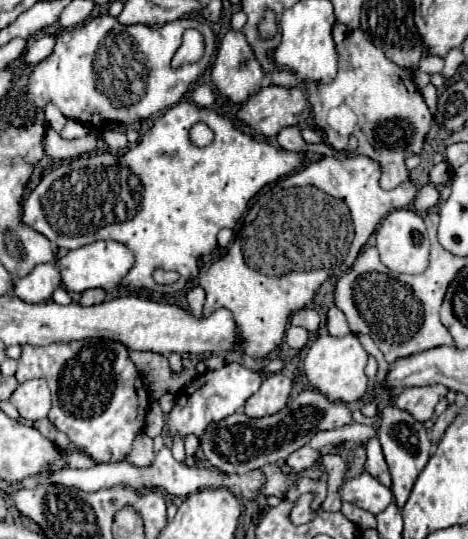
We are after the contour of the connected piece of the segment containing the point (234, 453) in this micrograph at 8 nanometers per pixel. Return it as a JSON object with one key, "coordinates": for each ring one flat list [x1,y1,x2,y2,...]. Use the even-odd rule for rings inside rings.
{"coordinates":[[306,390,306,392,300,392,296,398,292,398,288,402,288,406,284,410,280,410,278,414,272,414,272,416,266,416,266,418,248,418,244,412,236,412,236,414,220,420,216,424,210,424,204,430,204,434,202,434,200,448,202,448,202,452,206,456,206,460,214,468,218,468,220,472,226,472,226,474,244,474,248,470,262,468,264,464,274,464,278,460,286,460,292,452,296,452,298,448,306,446,316,432,334,430,334,428,340,428,340,426,346,426,346,424,352,424,352,412,350,412,350,408,346,404,342,404,342,402,330,402,320,392]]}

